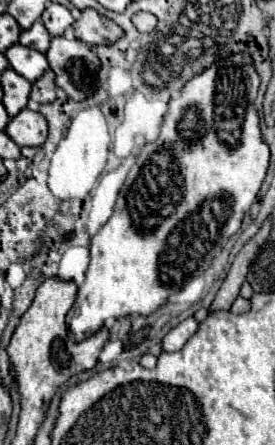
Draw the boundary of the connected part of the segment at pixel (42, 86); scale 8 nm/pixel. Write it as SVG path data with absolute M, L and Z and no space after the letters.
M46 69L46 73L42 73L42 77L32 83L30 99L34 99L36 103L50 103L50 101L56 99L54 89L56 89L56 85L54 85L54 73L50 69Z

